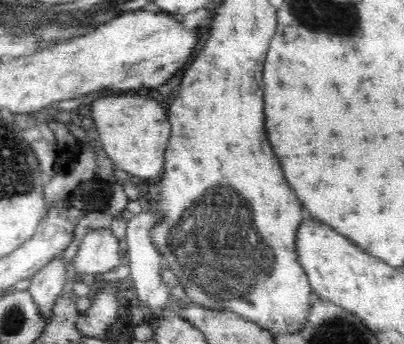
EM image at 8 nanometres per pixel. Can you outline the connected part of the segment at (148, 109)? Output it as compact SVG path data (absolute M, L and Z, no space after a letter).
M119 95L97 99L91 107L103 149L118 169L138 182L160 179L164 170L164 153L171 137L171 124L167 123L167 110L158 100L148 96Z

